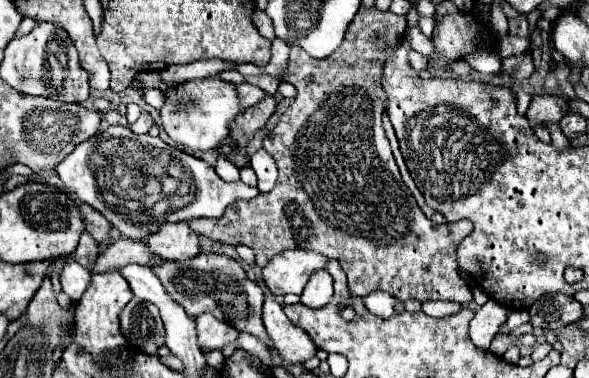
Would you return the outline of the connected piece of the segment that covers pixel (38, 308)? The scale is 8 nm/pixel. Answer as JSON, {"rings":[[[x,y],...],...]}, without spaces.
{"rings":[[[46,275],[40,289],[36,291],[36,295],[32,297],[30,305],[28,305],[28,321],[26,325],[34,325],[34,327],[42,327],[46,331],[46,335],[50,337],[52,347],[58,347],[60,343],[66,347],[70,343],[70,337],[62,337],[60,335],[60,327],[68,323],[68,329],[72,331],[74,325],[74,305],[66,311],[58,305],[56,295],[52,291],[52,283],[50,277]]]}

